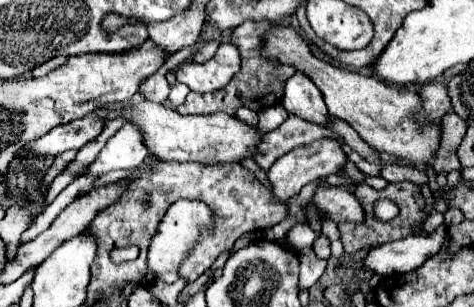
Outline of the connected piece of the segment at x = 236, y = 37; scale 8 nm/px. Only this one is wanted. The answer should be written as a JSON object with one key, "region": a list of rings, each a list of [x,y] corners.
{"region":[[[244,21],[242,25],[238,25],[232,31],[232,43],[238,47],[240,57],[242,57],[242,69],[232,77],[232,81],[218,91],[212,93],[196,93],[190,91],[186,101],[176,109],[182,115],[208,115],[208,113],[218,113],[224,111],[228,115],[236,115],[238,107],[248,107],[252,111],[260,111],[264,107],[270,107],[274,103],[280,103],[282,93],[284,93],[284,83],[286,79],[296,71],[292,65],[284,65],[280,61],[274,59],[266,59],[262,57],[262,49],[264,49],[264,35],[278,23],[272,21]]]}

